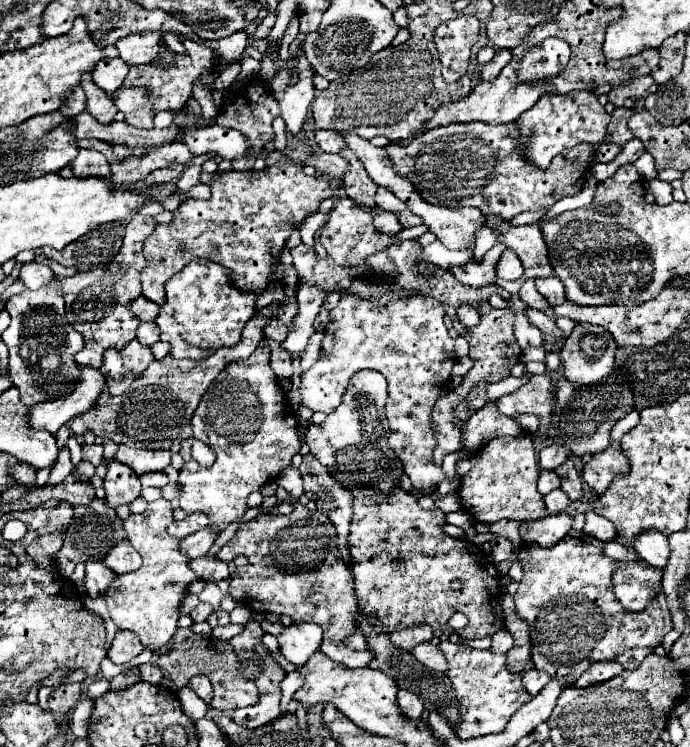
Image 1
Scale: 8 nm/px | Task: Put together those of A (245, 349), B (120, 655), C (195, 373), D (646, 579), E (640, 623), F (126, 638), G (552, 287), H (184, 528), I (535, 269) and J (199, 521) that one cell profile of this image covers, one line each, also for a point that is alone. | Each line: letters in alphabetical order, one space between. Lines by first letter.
A C
B F
D
E
G
H J
I

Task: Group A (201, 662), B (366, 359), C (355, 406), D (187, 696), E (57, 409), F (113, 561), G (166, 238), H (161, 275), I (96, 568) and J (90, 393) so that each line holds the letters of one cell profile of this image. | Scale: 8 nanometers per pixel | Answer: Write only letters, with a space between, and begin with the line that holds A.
A
B
C
D
E J
F
G H
I

